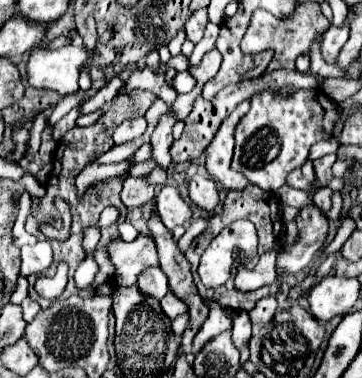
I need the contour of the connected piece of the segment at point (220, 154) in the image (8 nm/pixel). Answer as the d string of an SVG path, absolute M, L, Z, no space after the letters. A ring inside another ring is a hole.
M249 100L241 102L219 126L213 142L209 144L209 148L205 150L207 154L207 172L219 180L227 190L241 190L247 186L247 182L243 180L245 176L239 176L237 172L233 172L229 168L231 156L233 156L233 134L235 128L239 124L239 120L247 114L249 110Z

